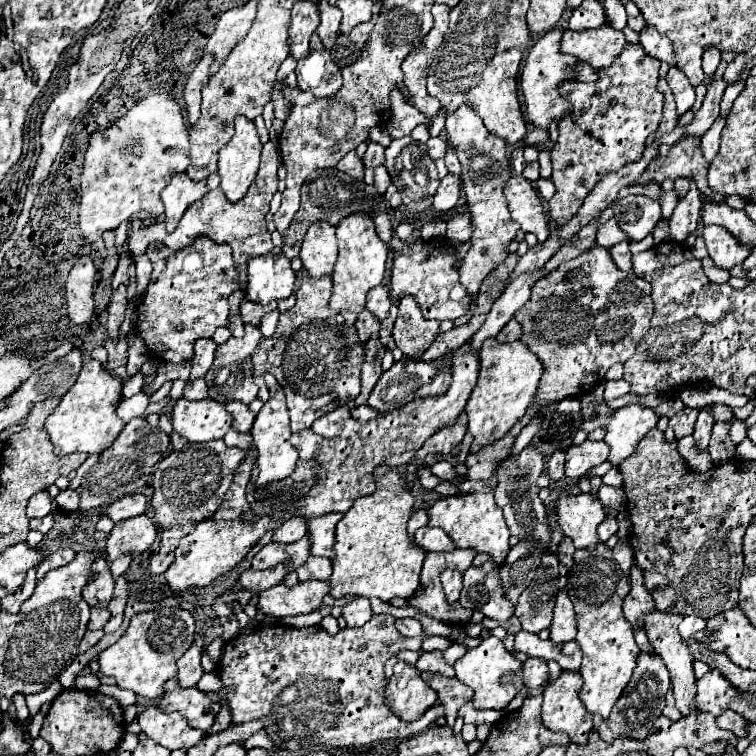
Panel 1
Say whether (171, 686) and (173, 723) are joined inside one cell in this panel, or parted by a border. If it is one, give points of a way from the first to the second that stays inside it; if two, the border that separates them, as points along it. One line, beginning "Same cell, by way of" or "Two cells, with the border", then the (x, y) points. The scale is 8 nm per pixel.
Two cells, with the border (158, 706), (163, 712), (179, 712), (181, 716), (187, 719), (191, 728), (196, 728), (206, 735)

